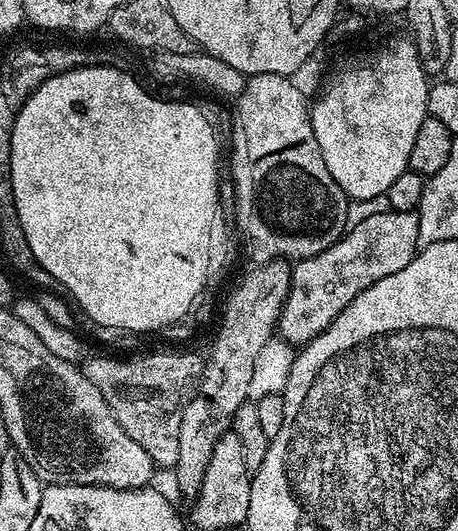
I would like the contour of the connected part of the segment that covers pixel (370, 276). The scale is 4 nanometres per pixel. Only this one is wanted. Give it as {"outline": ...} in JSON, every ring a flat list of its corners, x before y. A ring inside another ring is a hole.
{"outline":[[416,212,374,214,352,225,345,235,319,254,292,265,291,286,277,320,280,339,292,346,313,341,367,286,375,286,379,278,387,278,403,270,419,251,419,218]]}

